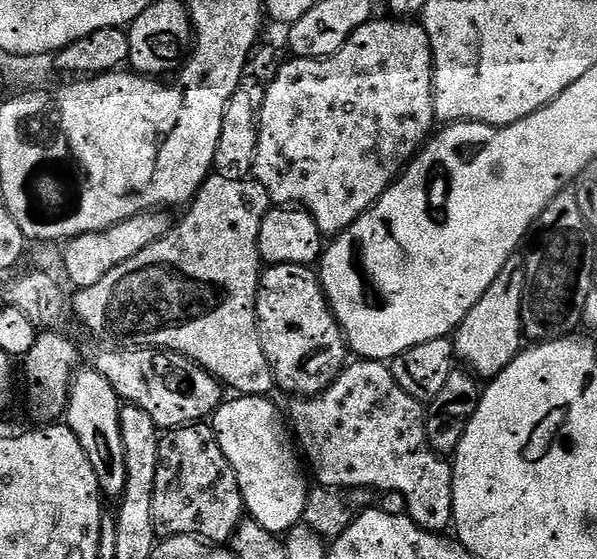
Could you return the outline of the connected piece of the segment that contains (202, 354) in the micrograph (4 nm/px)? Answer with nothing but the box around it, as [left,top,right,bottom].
[70,174,276,396]

